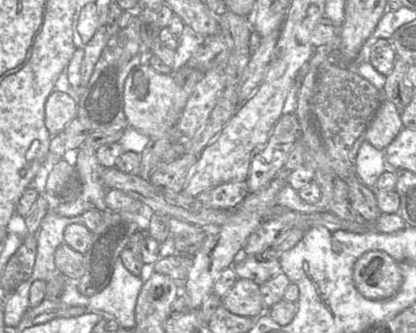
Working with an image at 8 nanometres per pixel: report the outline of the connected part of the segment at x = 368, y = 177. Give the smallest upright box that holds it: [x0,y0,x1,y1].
[355,142,388,188]

